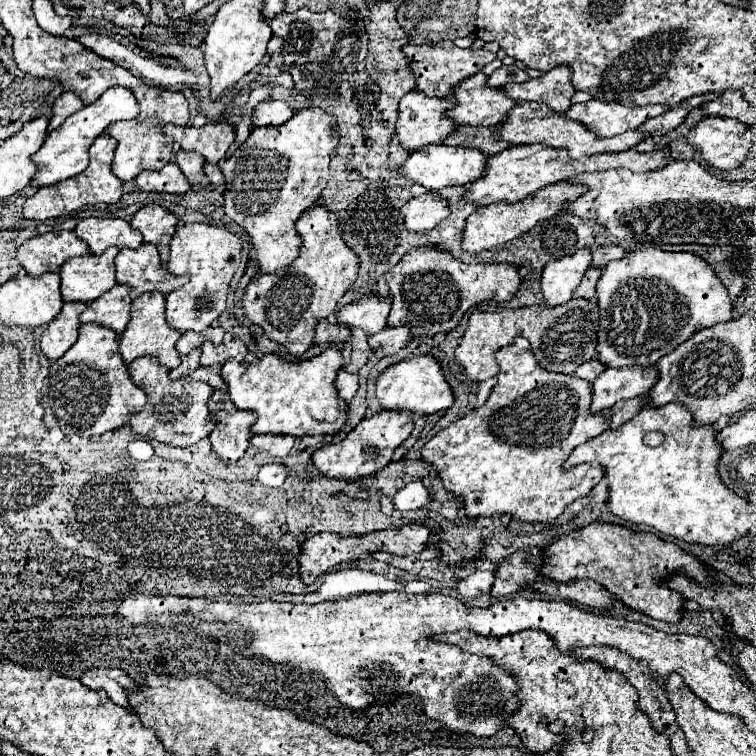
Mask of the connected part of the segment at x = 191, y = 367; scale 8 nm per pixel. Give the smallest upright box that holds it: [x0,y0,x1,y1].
[171,349,201,377]

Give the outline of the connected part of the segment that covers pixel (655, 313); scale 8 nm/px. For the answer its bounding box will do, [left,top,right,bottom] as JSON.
[597,247,733,367]

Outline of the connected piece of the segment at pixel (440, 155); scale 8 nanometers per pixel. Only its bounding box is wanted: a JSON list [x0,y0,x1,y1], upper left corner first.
[399,145,487,191]

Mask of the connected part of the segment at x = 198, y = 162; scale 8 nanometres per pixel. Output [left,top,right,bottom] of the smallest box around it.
[175,149,209,187]

